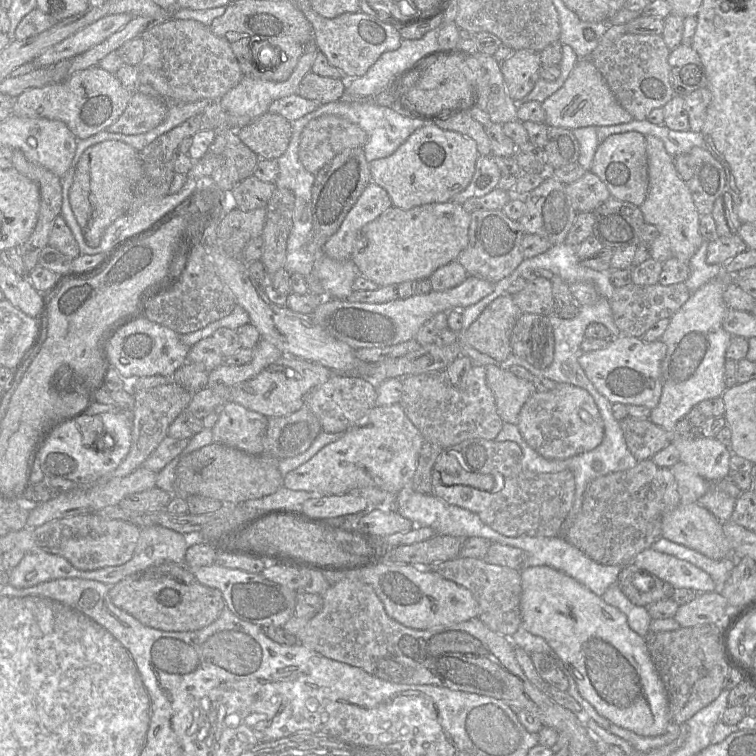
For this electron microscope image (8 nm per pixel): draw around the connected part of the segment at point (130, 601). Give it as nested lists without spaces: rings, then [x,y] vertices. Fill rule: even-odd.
[[[165,562],[128,576],[110,586],[109,597],[118,608],[145,626],[162,631],[196,631],[212,624],[226,607],[222,593],[200,584],[185,564]]]

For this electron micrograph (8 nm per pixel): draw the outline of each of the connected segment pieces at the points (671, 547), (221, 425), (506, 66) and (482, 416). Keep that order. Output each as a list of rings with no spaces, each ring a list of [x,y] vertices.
[[[659,537],[651,548],[662,553],[673,555],[700,568],[711,576],[717,585],[717,590],[726,582],[737,560],[735,557],[714,560],[696,550],[669,541],[664,537]]]
[[[227,402],[212,428],[213,442],[250,455],[266,455],[262,443],[268,418],[235,402]]]
[[[530,49],[514,50],[503,62],[503,74],[507,94],[516,103],[526,100],[540,78],[540,52]]]
[[[474,365],[464,388],[457,388],[448,376],[447,370],[432,371],[402,378],[402,394],[399,401],[405,414],[420,431],[425,441],[446,449],[467,439],[481,438],[495,440],[504,422],[497,413],[494,394],[486,382],[485,366]]]

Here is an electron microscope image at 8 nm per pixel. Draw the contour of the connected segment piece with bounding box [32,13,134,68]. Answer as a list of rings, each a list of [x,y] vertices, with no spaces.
[[[128,13],[107,15],[49,47],[32,62],[36,68],[40,68],[54,65],[61,60],[70,60],[106,40],[128,24],[133,17]]]

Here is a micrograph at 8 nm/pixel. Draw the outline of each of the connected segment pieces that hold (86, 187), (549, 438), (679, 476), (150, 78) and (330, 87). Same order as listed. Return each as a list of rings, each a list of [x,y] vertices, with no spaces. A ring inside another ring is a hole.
[[[106,140],[90,146],[82,153],[74,170],[69,202],[88,246],[98,246],[105,230],[118,217],[127,213],[134,189],[142,176],[139,152],[124,142]]]
[[[558,383],[548,392],[535,392],[522,406],[517,426],[532,449],[552,460],[592,451],[604,438],[604,422],[594,398],[586,390],[567,383]]]
[[[678,462],[671,468],[680,496],[680,504],[697,502],[711,488],[713,482],[698,475],[690,466]]]
[[[170,18],[145,30],[140,36],[144,42],[144,56],[136,65],[138,84],[150,85],[156,94],[167,102],[219,101],[239,84],[243,73],[230,45],[211,32],[209,26],[196,20]]]
[[[310,71],[301,80],[298,95],[323,105],[344,99],[346,88],[347,80],[323,77]]]

